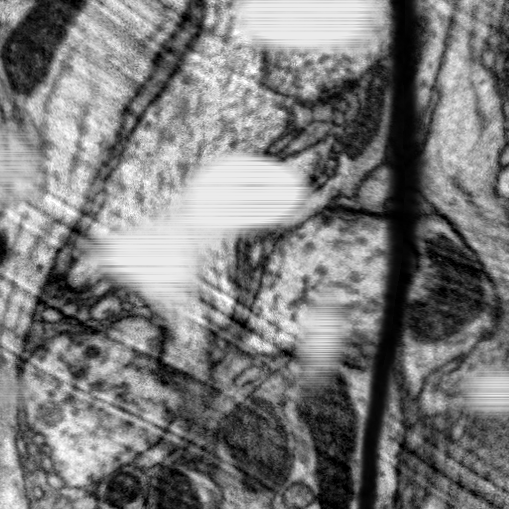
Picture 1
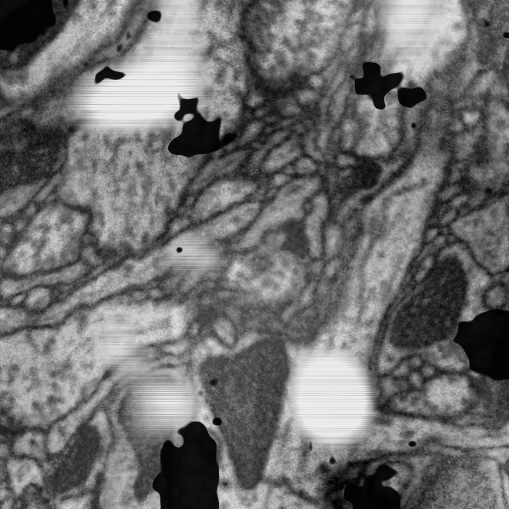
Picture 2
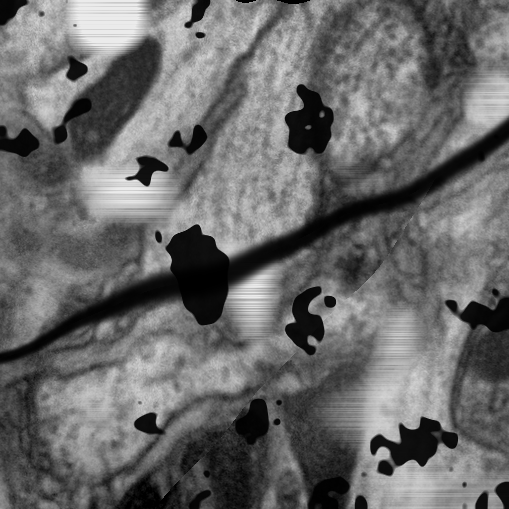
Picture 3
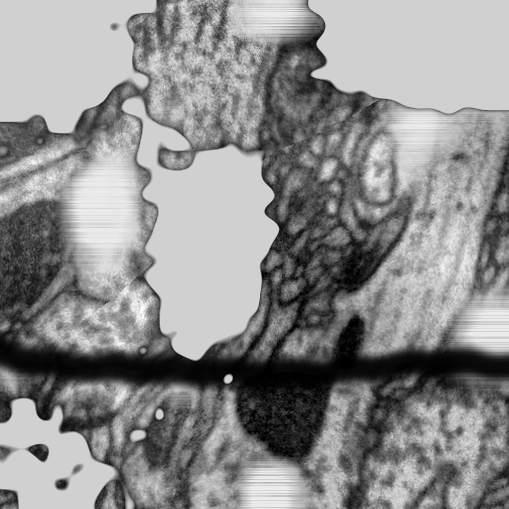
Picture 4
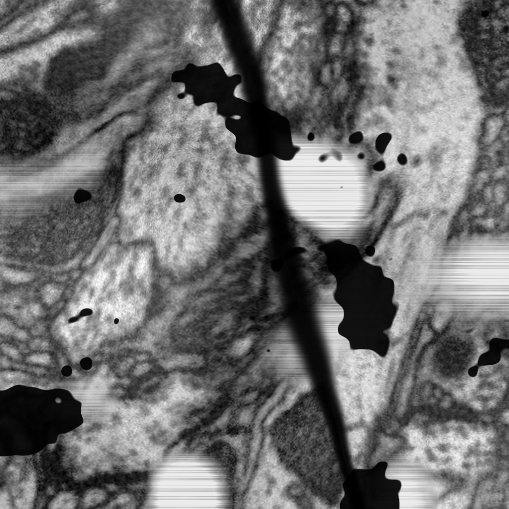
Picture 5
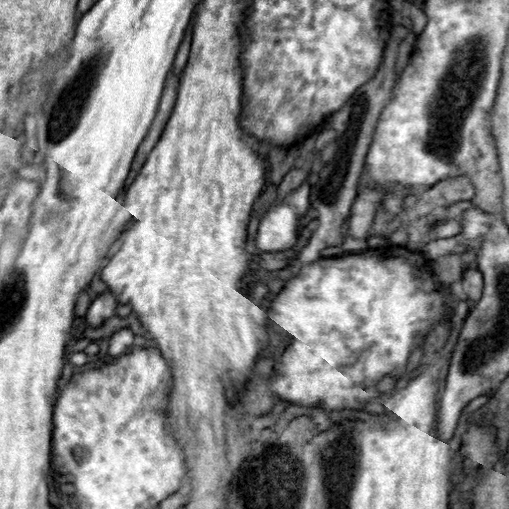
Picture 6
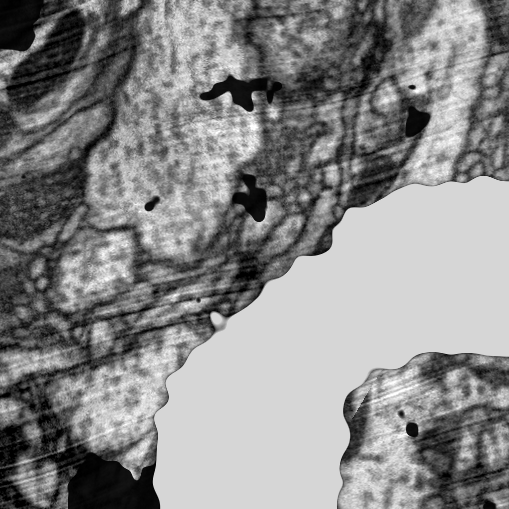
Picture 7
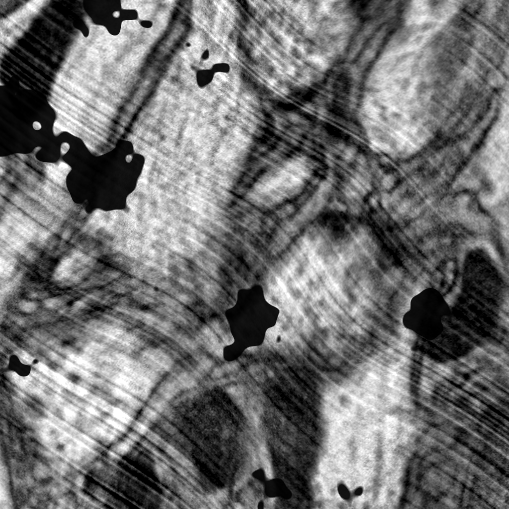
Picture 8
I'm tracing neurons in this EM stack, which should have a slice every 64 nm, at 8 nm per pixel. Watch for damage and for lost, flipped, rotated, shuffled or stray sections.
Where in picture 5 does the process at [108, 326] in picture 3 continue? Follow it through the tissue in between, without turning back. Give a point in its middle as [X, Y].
[101, 382]

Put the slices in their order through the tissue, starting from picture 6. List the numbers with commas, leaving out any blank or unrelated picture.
6, 1, 8, 3, 2, 7, 5, 4

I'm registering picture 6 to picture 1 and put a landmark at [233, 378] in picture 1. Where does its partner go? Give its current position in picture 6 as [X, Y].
[249, 424]

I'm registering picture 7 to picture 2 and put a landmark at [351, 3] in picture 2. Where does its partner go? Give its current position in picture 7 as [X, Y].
[359, 2]

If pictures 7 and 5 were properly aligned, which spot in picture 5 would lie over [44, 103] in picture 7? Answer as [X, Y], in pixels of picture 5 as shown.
[81, 102]

